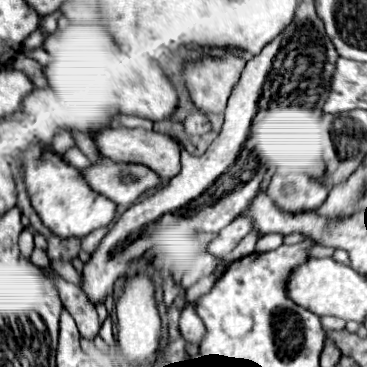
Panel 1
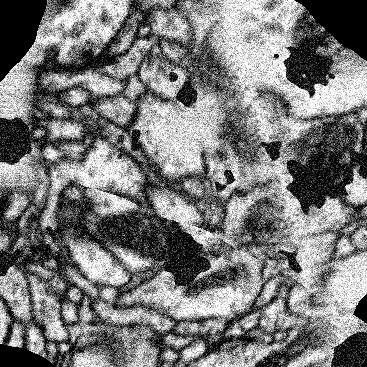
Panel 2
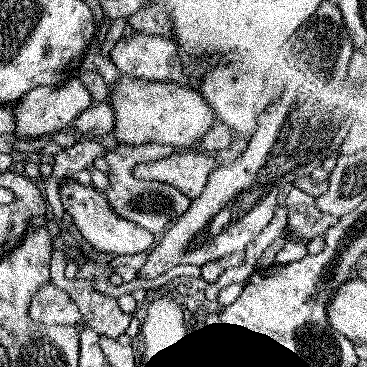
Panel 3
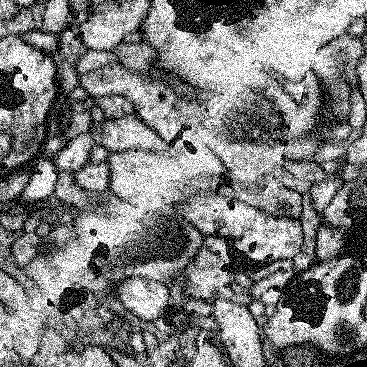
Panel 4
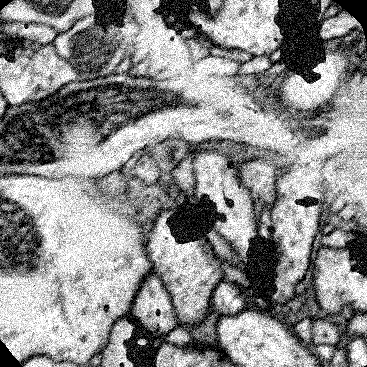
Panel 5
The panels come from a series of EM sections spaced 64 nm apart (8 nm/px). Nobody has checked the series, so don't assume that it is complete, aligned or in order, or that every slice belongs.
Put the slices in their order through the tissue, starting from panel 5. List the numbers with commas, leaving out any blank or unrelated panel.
5, 1, 3, 2, 4

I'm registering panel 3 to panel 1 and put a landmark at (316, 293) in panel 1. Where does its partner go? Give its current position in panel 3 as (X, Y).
(350, 317)

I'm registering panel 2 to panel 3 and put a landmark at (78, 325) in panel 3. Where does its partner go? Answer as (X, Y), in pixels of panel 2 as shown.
(18, 304)

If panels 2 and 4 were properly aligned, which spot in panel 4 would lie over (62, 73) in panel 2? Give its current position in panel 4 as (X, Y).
(23, 167)

